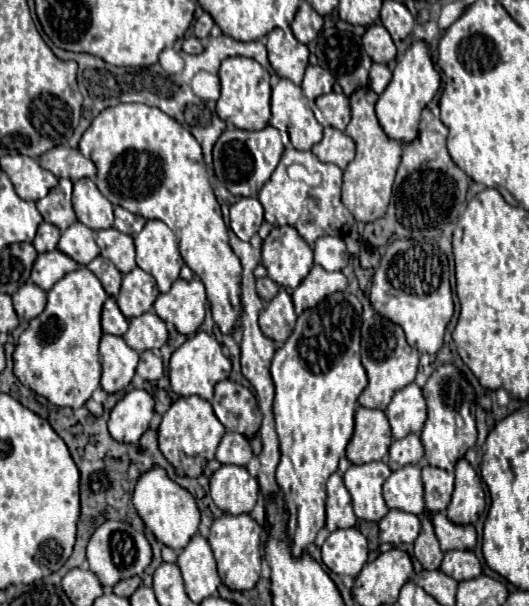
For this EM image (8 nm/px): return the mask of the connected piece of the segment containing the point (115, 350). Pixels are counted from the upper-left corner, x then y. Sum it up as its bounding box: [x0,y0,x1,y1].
[100,334,138,394]

